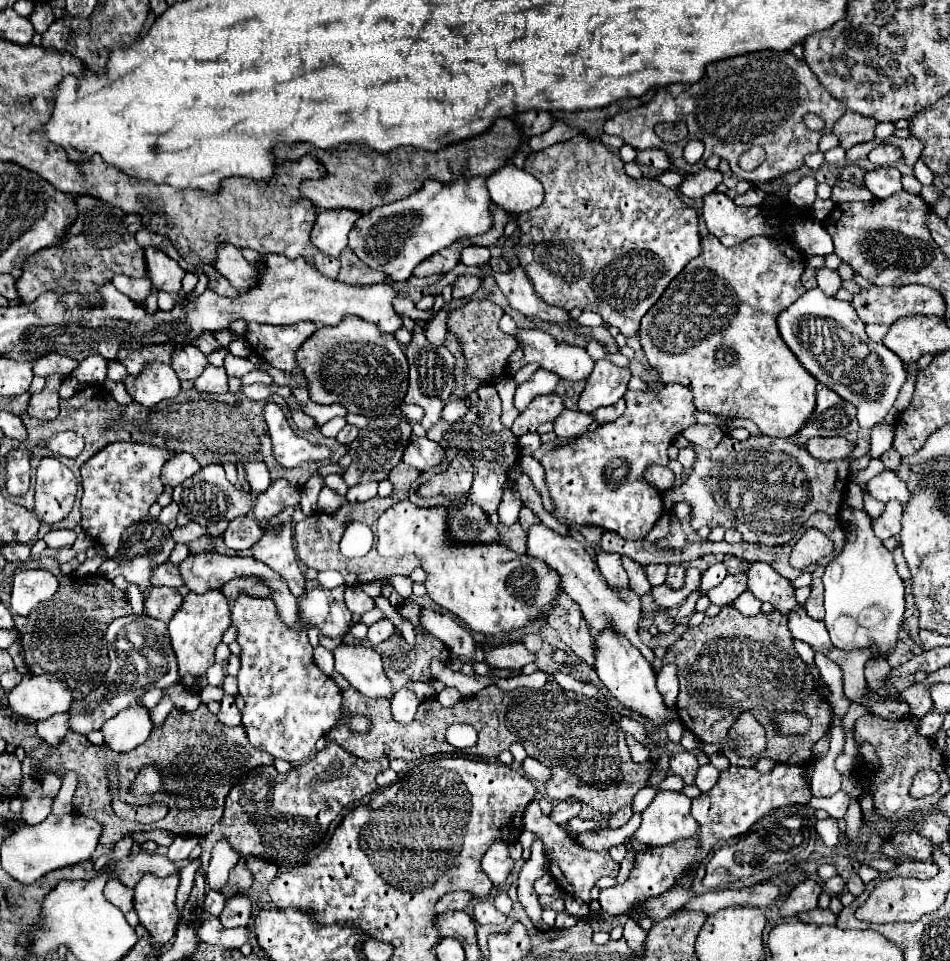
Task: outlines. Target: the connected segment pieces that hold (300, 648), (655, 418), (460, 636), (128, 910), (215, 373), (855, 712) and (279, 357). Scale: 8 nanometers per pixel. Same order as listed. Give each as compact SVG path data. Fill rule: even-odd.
M239 593L235 597L235 607L231 607L231 625L237 627L237 643L241 645L241 669L237 675L239 693L245 699L243 727L249 743L255 749L267 751L273 757L285 759L289 763L301 763L315 753L315 743L329 733L331 727L341 719L341 689L331 677L327 677L313 661L313 647L307 639L307 631L287 627L273 599L251 597Z
M665 383L659 393L627 391L625 401L627 401L627 409L617 421L599 425L593 433L581 435L569 445L561 445L547 451L541 457L541 465L545 469L545 485L549 497L555 505L551 515L561 524L590 525L615 531L623 539L645 539L645 535L655 527L659 517L665 513L665 503L663 503L663 493L643 481L643 471L649 465L669 461L667 447L673 435L697 423L693 417L695 405L693 405L691 391L679 383Z
M421 607L419 609L419 623L421 623L423 631L427 631L429 635L443 641L453 655L469 657L473 653L475 639L461 623L457 623L449 615L443 615L443 613L429 609L429 607Z
M113 878L107 881L103 893L115 907L119 907L123 911L125 919L129 921L129 925L137 927L139 921L137 921L137 913L135 913L133 906L133 890L123 886L117 878ZM109 891L113 891L113 893L109 893Z
M207 365L195 379L195 389L201 393L227 393L227 375L223 367Z
M851 703L846 715L845 719L843 719L841 723L841 728L844 732L847 732L847 729L853 729L855 721L866 714L868 711L862 705L857 705L857 703Z
M309 321L285 326L249 323L245 339L253 347L253 351L273 367L281 371L293 371L297 367L295 351L315 331L317 325Z

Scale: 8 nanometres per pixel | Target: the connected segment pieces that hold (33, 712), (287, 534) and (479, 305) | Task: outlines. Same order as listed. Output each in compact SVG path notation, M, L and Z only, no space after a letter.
M25 673L23 681L11 689L7 699L15 715L27 721L37 721L69 711L73 693L57 677Z
M291 507L283 509L281 513L271 517L267 523L261 523L263 535L251 547L251 551L255 559L263 561L267 567L279 573L287 581L291 593L299 597L305 591L305 577L301 575L301 569L297 565L291 523L293 523Z
M471 299L467 305L449 311L447 315L447 331L457 339L463 357L465 357L465 371L479 379L481 383L495 383L505 377L507 358L519 347L515 337L505 335L499 329L499 319L503 309L489 299Z

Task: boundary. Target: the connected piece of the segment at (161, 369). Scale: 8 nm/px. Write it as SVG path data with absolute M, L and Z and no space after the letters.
M157 361L147 363L143 367L143 373L137 377L127 375L123 383L129 395L145 407L153 407L163 399L173 399L181 391L175 371L169 365Z

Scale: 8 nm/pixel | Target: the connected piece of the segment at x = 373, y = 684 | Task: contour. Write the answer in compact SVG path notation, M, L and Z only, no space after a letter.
M339 645L335 649L335 671L369 699L393 697L393 683L383 671L379 653L373 649Z

